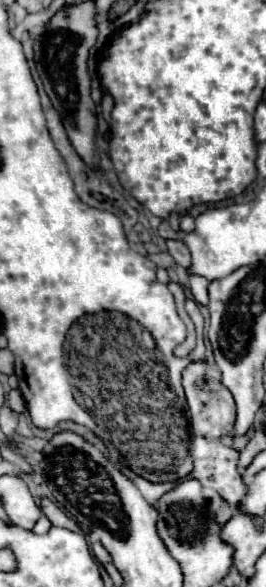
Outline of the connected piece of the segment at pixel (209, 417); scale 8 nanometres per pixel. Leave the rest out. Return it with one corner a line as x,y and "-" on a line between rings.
193,362
183,372
183,388
187,394
189,410
191,410
191,430
193,434
209,436
209,438
223,438
233,434
235,426
235,400
231,392
221,384
219,370
209,366
207,362

